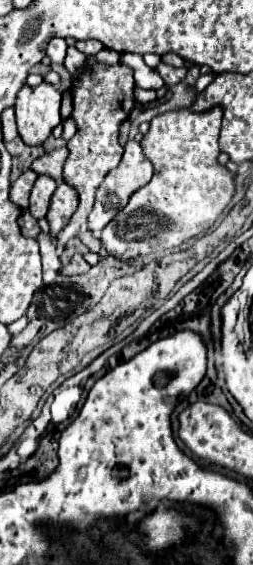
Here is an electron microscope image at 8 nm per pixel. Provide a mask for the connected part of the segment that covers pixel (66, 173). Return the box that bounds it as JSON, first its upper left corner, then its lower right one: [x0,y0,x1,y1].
[57,57,133,249]

